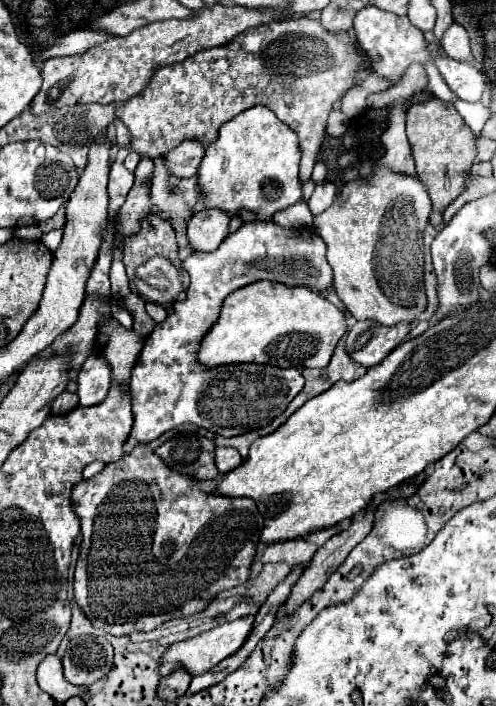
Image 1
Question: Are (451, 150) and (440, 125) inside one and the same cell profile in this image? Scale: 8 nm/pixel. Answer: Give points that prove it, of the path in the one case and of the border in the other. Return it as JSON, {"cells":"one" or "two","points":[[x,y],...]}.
{"cells":"one","points":[[452,138]]}

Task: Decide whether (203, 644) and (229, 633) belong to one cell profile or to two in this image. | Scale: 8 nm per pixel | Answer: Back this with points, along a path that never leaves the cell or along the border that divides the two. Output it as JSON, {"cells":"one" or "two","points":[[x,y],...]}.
{"cells":"one","points":[[222,632]]}

